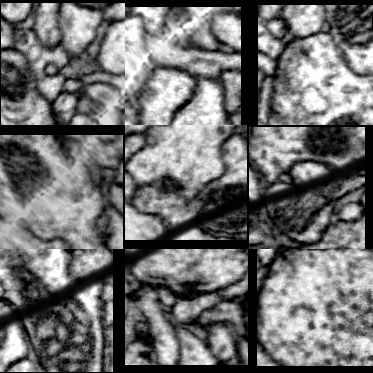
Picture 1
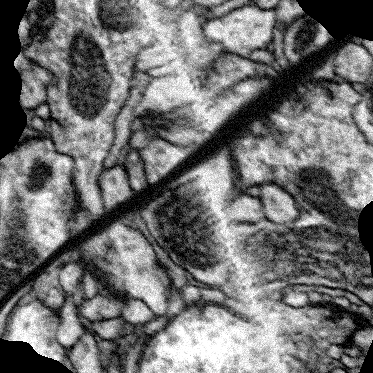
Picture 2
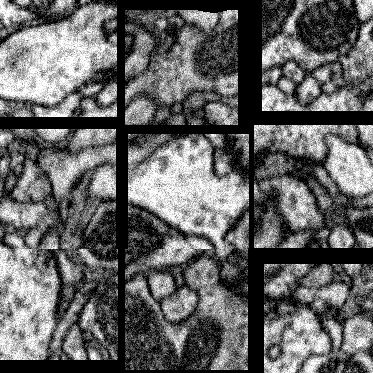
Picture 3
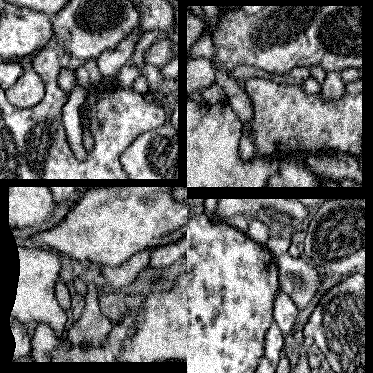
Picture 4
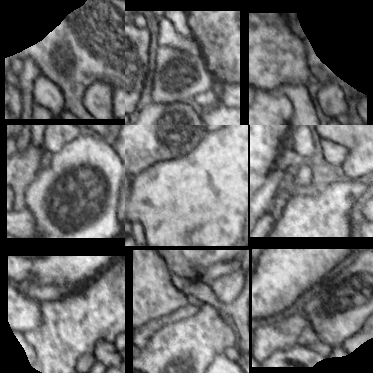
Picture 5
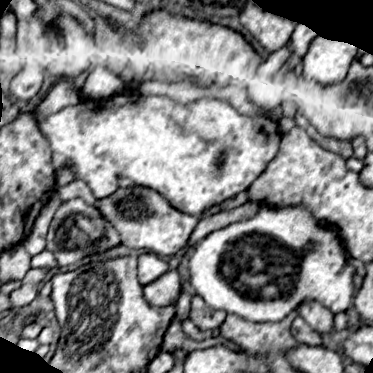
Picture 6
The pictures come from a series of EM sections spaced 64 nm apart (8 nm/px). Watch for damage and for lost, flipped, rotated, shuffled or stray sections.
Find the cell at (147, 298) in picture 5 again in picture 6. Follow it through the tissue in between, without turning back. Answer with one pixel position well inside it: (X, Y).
(371, 223)

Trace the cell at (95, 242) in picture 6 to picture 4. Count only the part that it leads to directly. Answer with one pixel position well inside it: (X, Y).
(298, 278)

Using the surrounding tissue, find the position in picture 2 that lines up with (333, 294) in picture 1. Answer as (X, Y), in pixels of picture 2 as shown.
(225, 366)

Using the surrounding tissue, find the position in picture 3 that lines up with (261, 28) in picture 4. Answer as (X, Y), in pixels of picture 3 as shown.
(215, 51)

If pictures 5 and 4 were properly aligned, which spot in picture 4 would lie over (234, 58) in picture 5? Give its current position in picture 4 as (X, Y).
(246, 268)

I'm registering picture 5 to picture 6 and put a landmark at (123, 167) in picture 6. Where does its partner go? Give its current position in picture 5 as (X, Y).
(217, 131)

